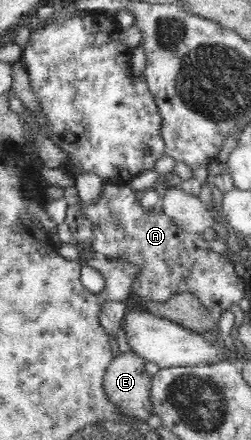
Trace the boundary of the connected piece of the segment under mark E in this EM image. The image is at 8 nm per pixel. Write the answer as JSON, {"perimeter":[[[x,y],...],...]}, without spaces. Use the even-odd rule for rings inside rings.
{"perimeter":[[[121,352],[113,358],[104,377],[108,400],[125,415],[151,422],[151,379],[143,365],[146,360],[135,352]]]}

